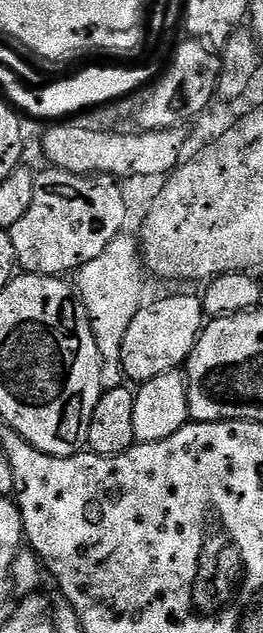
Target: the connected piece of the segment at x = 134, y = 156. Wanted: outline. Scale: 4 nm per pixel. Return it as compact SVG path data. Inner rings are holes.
M62 125L40 137L42 152L51 161L53 167L71 172L77 176L94 178L117 178L127 180L133 176L169 176L183 159L182 147L186 136L181 127L165 128L155 132L122 133L122 130L97 132L84 130L83 127L71 128ZM118 176L118 177L114 177Z

